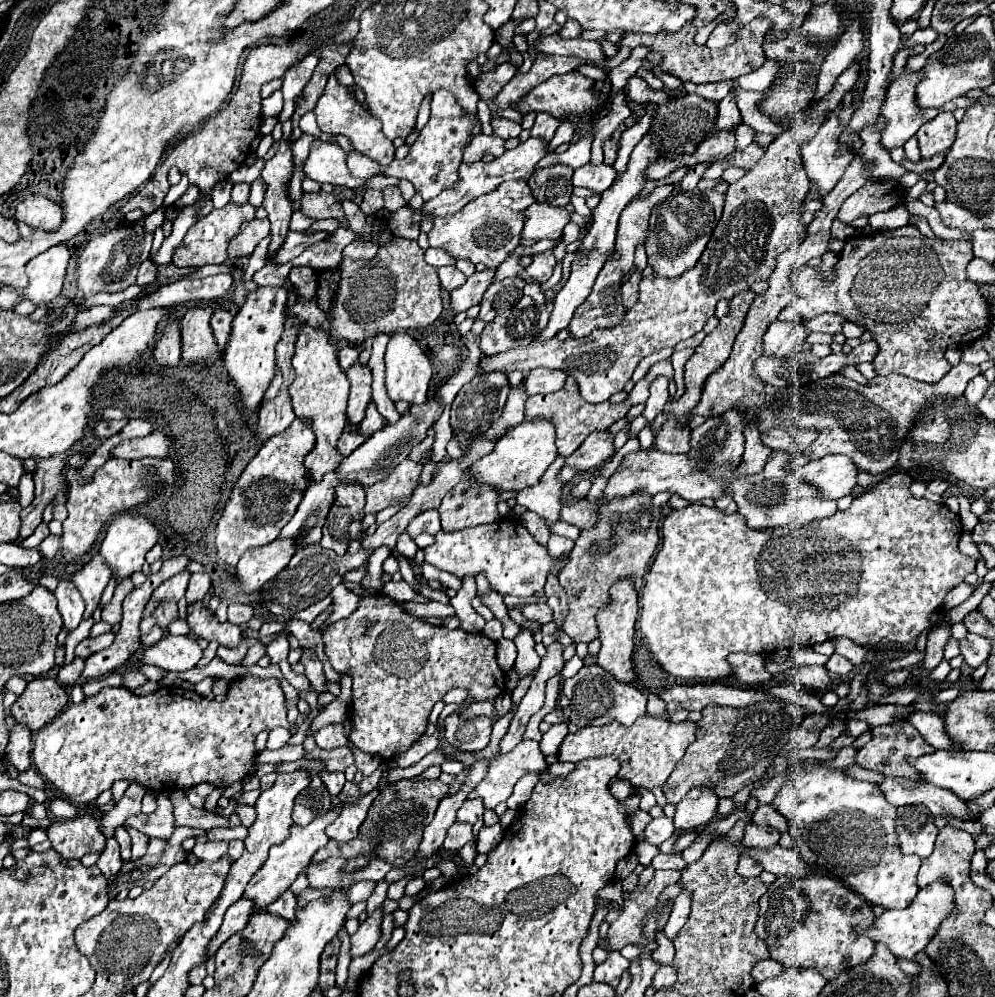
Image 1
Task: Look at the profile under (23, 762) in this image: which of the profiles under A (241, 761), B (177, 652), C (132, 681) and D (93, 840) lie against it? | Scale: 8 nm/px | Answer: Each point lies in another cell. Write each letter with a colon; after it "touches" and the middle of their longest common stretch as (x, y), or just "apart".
A: touches (31, 750)
B: apart
C: apart
D: apart

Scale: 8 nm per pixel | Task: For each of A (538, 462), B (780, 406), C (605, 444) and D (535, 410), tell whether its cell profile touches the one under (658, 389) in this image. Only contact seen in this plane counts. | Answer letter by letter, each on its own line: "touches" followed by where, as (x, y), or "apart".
A: apart
B: apart
C: apart
D: touches (648, 389)

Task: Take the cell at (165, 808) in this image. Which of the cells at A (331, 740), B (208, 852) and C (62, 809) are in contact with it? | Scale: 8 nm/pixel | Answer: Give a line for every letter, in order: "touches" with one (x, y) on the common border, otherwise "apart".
A: apart
B: apart
C: apart

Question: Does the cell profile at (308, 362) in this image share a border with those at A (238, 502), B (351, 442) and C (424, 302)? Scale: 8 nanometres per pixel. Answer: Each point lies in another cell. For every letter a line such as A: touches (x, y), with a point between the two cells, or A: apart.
A: touches (310, 449)
B: touches (337, 442)
C: touches (330, 336)

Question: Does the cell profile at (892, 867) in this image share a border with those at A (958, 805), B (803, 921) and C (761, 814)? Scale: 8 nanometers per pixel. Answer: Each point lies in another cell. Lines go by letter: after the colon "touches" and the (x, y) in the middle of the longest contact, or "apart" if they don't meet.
A: touches (885, 797)
B: touches (849, 888)
C: touches (782, 815)

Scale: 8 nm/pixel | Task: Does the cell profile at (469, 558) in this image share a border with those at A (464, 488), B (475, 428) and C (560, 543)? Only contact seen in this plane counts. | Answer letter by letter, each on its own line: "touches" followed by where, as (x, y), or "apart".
A: touches (470, 527)
B: apart
C: touches (553, 556)

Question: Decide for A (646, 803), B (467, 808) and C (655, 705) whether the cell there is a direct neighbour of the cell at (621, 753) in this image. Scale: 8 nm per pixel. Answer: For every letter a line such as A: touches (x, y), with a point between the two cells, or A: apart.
A: touches (643, 787)
B: apart
C: touches (656, 716)

